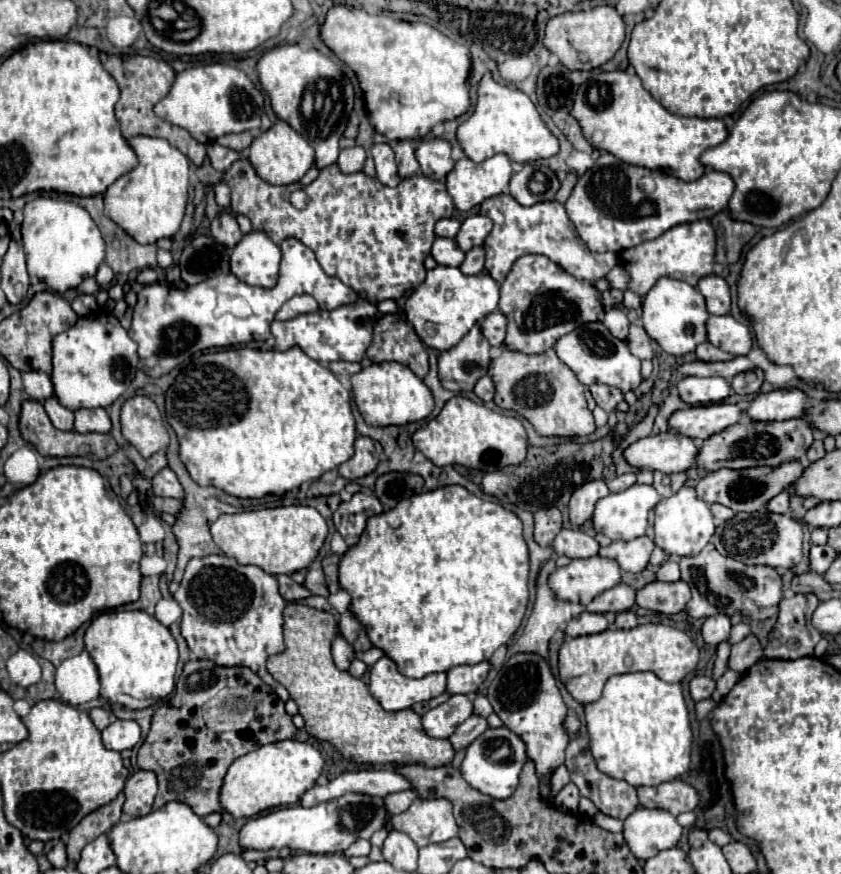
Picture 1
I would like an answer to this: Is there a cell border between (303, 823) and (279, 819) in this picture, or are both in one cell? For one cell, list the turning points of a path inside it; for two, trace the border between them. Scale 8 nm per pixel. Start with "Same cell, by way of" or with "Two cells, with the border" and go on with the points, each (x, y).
Same cell, by way of (291, 816)

